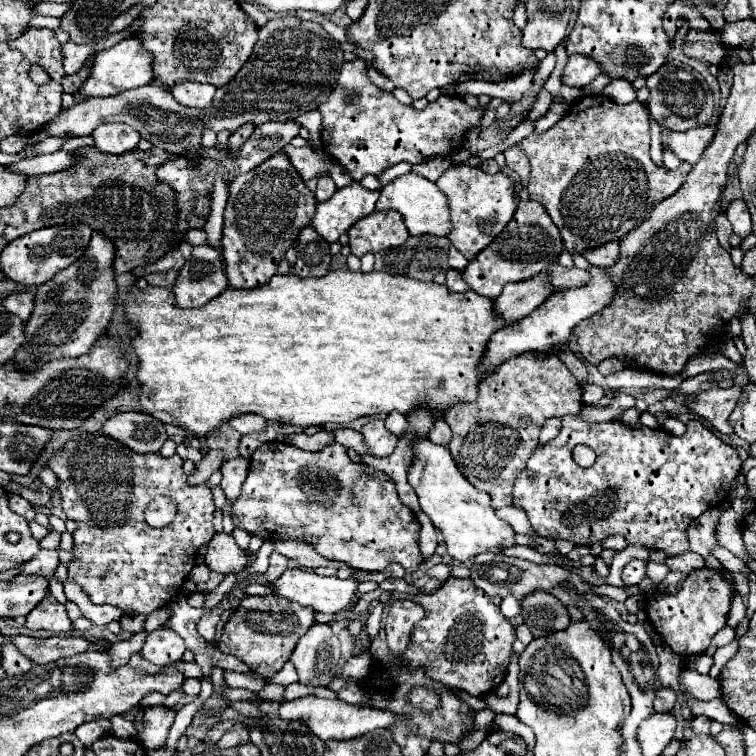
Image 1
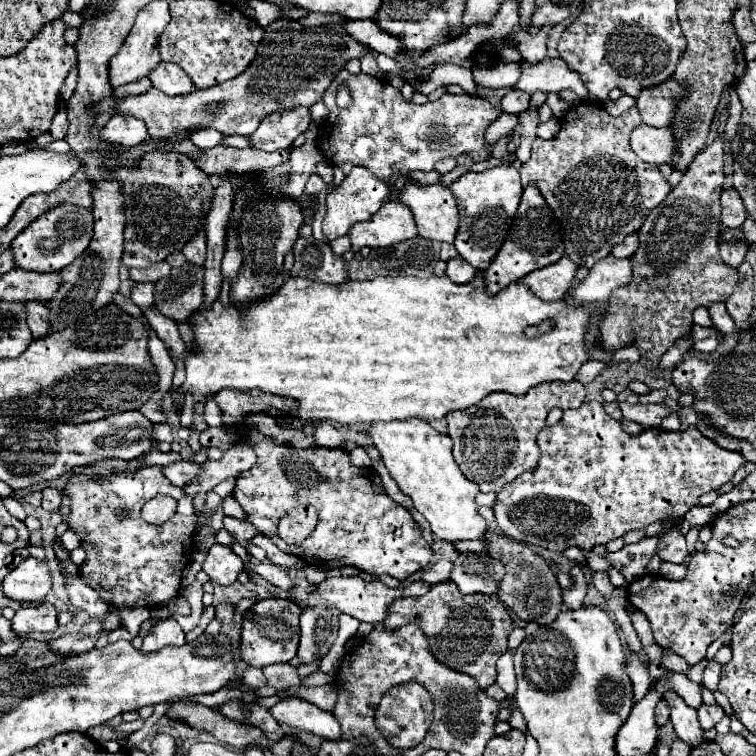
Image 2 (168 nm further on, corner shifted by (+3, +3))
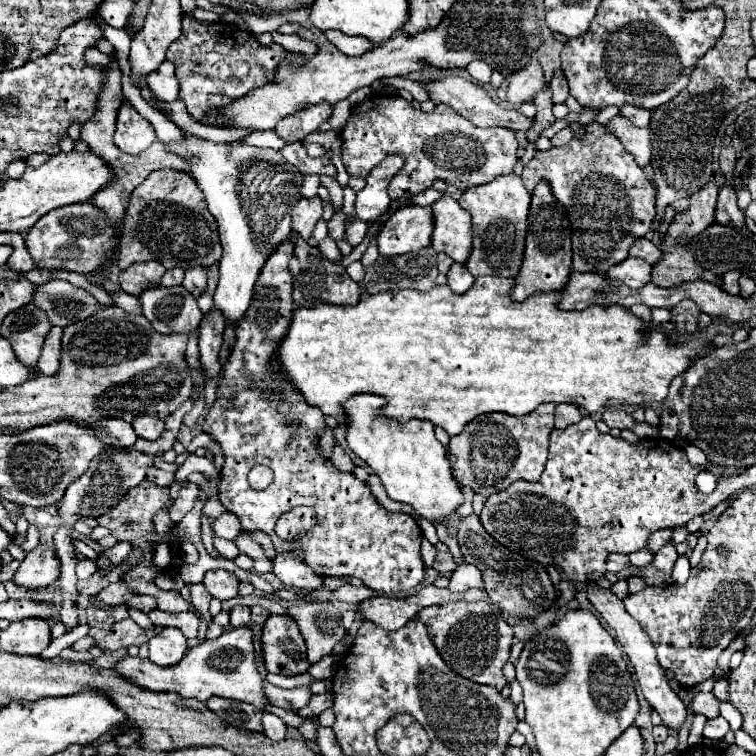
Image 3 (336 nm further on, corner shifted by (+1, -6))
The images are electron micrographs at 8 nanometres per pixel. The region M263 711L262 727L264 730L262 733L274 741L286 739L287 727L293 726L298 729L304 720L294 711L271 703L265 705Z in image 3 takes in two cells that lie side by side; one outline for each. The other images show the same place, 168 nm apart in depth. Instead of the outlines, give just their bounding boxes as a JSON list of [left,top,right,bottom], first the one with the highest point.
[[263,703,304,729],[262,712,287,741]]

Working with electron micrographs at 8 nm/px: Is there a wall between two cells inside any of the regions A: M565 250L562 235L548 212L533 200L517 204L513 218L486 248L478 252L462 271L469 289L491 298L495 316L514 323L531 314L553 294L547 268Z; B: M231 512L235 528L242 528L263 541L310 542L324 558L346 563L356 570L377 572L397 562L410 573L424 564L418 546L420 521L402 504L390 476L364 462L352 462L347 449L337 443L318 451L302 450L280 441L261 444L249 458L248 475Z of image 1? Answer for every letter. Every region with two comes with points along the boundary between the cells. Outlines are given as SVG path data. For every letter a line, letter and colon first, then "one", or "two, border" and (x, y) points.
A: two, border (546, 271), (540, 271), (524, 281), (509, 282), (492, 300)
B: one

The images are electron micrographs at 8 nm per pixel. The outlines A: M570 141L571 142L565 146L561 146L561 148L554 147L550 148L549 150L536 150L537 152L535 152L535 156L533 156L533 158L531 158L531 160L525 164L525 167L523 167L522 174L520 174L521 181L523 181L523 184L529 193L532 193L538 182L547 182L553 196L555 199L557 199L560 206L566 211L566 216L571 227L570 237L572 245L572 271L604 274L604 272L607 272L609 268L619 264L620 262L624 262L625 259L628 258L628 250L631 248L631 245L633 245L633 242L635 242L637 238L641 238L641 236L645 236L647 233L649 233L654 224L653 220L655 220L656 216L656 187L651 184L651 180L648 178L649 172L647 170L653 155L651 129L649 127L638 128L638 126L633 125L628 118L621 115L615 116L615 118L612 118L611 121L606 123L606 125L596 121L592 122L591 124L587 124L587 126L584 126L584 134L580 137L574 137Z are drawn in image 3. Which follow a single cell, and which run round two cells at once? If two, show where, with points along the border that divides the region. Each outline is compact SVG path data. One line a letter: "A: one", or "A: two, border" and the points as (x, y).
A: two, border (606, 125), (632, 155), (636, 163), (646, 169)

